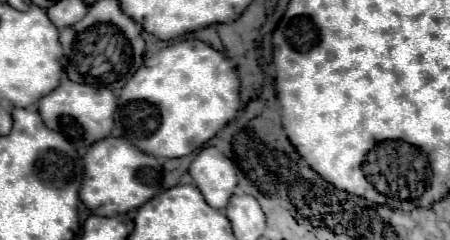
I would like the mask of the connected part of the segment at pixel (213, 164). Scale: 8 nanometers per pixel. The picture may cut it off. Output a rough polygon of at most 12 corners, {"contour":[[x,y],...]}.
{"contour":[[202,148],[188,172],[212,208],[226,208],[238,184],[234,164]]}

